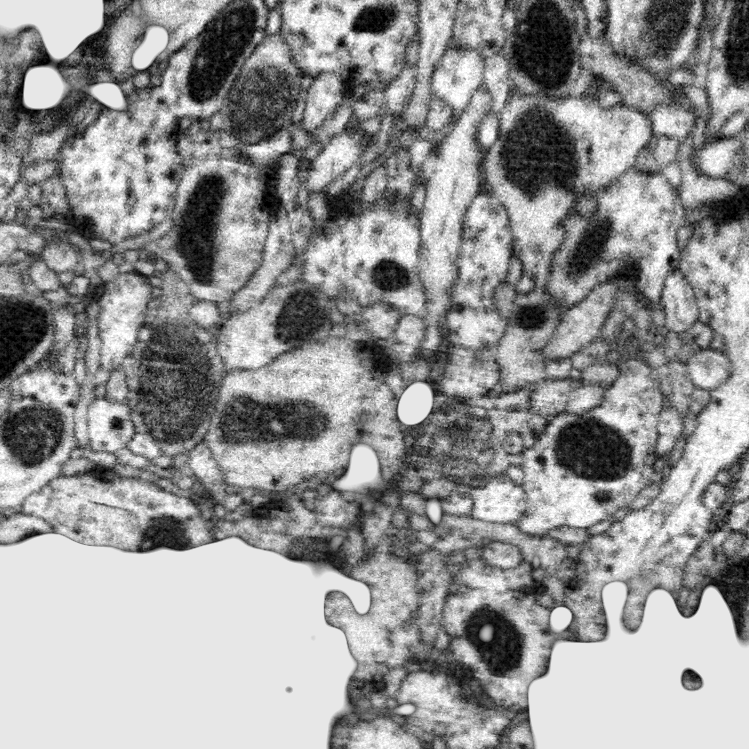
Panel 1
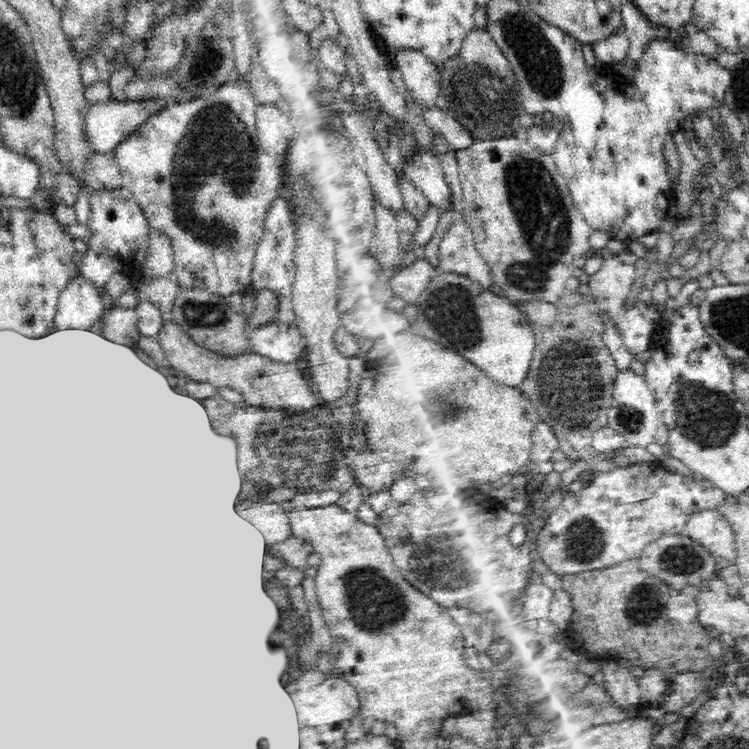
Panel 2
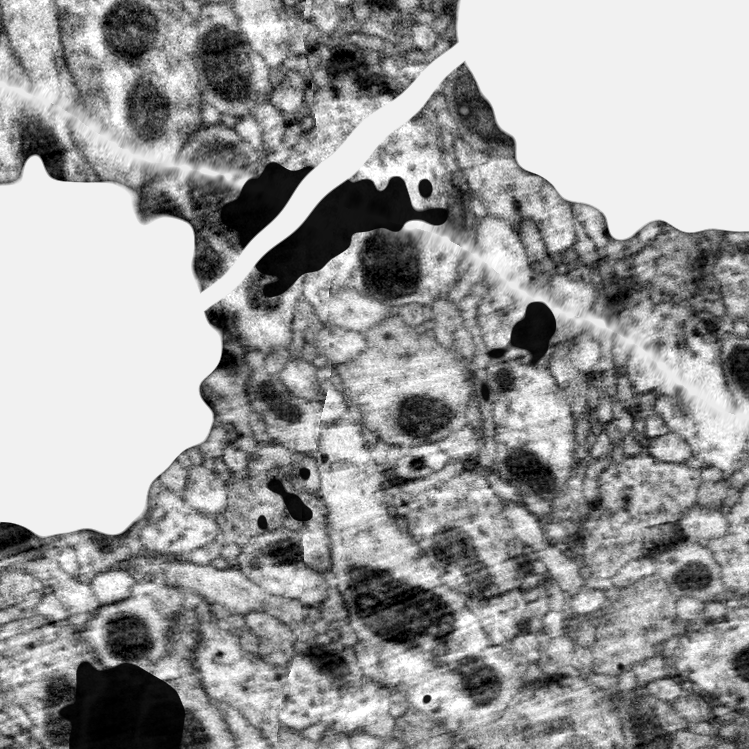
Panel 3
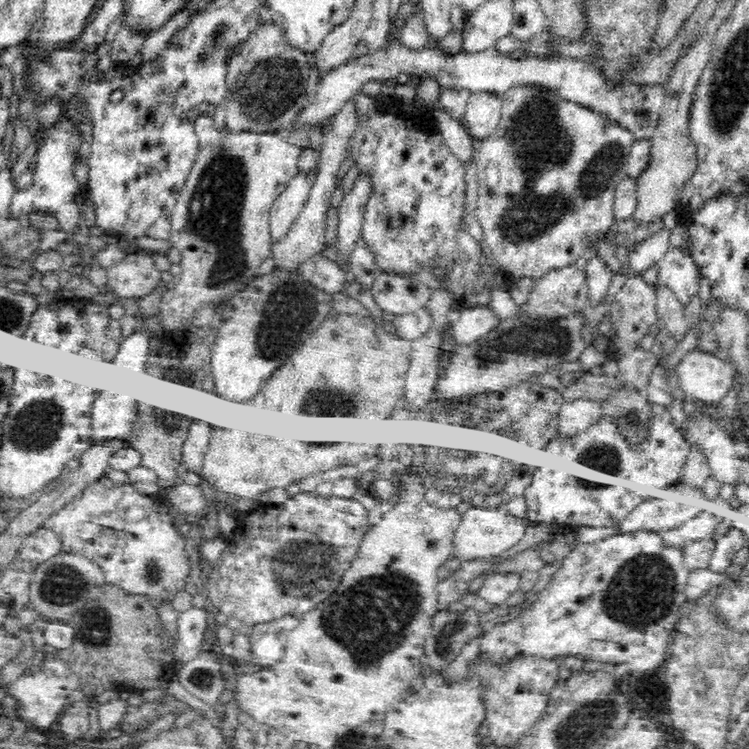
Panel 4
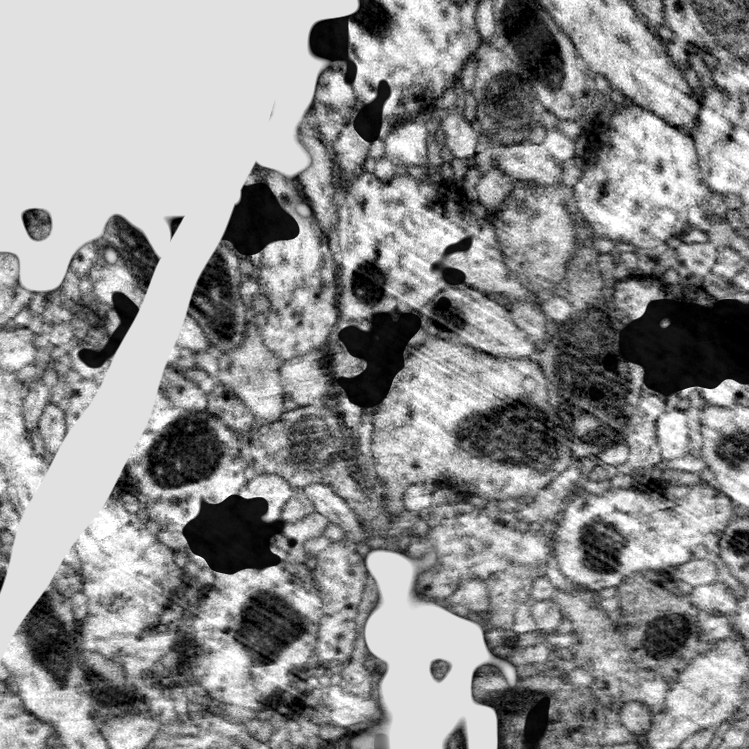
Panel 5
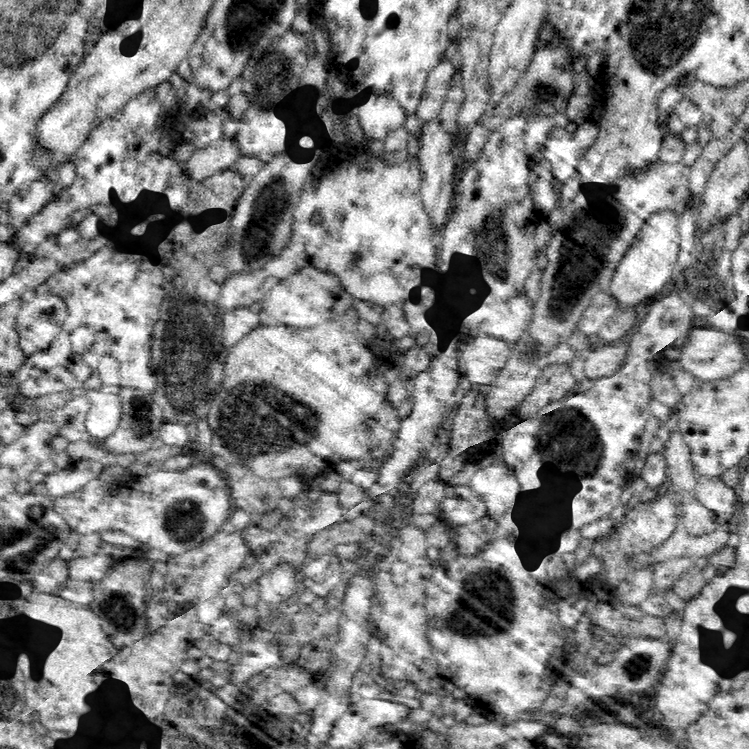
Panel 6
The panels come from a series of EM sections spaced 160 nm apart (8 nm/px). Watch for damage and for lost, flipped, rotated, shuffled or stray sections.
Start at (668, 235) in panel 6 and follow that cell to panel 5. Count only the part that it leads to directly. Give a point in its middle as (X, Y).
(116, 286)

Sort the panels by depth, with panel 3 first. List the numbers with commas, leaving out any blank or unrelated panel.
3, 4, 2, 1, 5, 6

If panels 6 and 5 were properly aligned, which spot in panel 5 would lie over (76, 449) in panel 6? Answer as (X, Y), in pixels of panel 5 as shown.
(705, 467)

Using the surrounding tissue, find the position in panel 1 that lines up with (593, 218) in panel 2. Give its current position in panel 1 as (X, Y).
(151, 227)

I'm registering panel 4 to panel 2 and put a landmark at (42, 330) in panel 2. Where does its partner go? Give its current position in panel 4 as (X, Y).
(713, 308)

